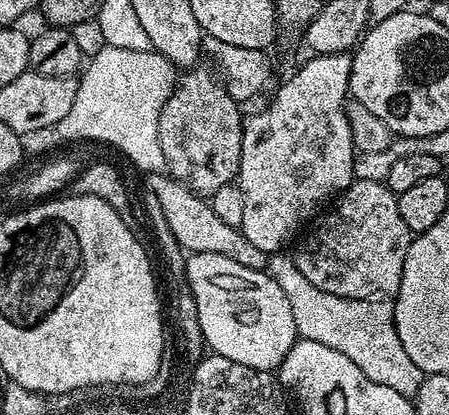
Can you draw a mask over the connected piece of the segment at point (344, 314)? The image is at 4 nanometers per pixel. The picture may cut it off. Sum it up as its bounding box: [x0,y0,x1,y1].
[268,255,424,398]

